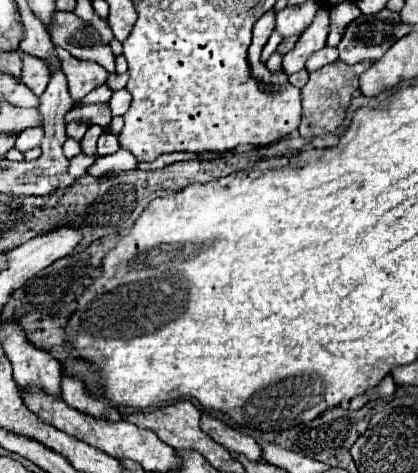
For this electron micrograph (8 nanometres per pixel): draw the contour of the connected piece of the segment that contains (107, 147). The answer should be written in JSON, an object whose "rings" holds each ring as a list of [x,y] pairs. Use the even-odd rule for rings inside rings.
{"rings":[[[99,136],[99,142],[97,142],[99,156],[107,156],[107,154],[113,154],[117,150],[119,150],[117,136]]]}

